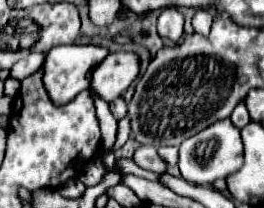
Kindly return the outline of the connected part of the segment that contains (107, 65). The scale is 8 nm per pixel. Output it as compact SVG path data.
M130 51L110 53L92 75L92 89L108 103L120 97L140 73L140 57Z

